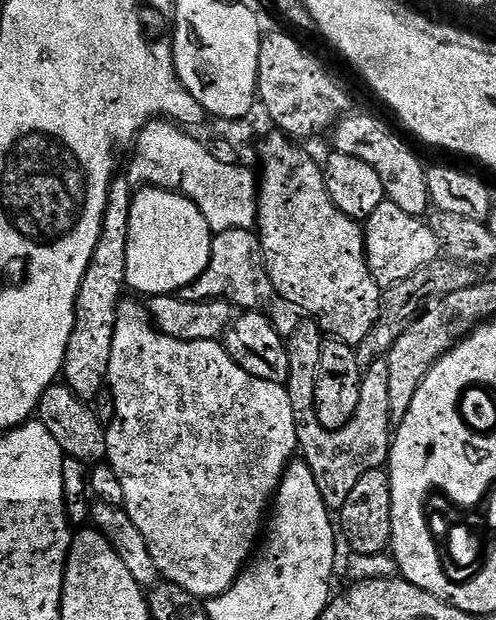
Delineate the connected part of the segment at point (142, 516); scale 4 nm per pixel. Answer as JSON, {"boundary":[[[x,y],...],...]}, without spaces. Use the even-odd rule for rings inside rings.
{"boundary":[[[122,298],[121,304],[117,307],[117,320],[115,321],[115,337],[111,341],[111,365],[109,366],[109,382],[107,389],[113,394],[115,401],[115,417],[113,422],[108,424],[105,436],[107,437],[107,467],[113,470],[113,475],[117,478],[117,483],[121,486],[121,495],[125,498],[125,507],[129,510],[129,515],[125,511],[120,511],[113,503],[94,502],[91,507],[91,523],[96,530],[101,532],[101,536],[108,541],[119,553],[119,558],[123,560],[123,565],[127,565],[131,577],[143,589],[152,589],[157,586],[159,576],[157,576],[157,559],[153,556],[153,551],[161,555],[161,576],[167,583],[174,583],[179,589],[191,593],[195,598],[208,601],[214,599],[216,595],[221,595],[227,589],[233,587],[242,571],[245,570],[258,546],[263,535],[263,524],[267,519],[267,512],[274,502],[277,486],[285,476],[285,470],[290,463],[294,462],[298,454],[297,446],[297,426],[295,425],[295,413],[291,410],[291,397],[283,383],[268,383],[259,381],[259,377],[251,377],[247,369],[235,365],[235,361],[227,353],[227,349],[218,340],[211,341],[183,341],[163,333],[158,327],[153,326],[149,312],[144,306],[136,303],[136,298]],[[149,543],[157,543],[153,551],[149,548]]]}

